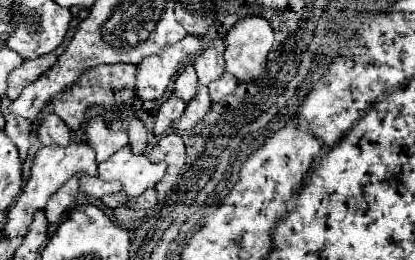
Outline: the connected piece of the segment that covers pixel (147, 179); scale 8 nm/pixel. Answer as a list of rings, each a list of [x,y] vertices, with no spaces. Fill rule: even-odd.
[[[124,146],[120,152],[98,166],[98,176],[104,182],[118,180],[130,200],[142,196],[150,186],[156,186],[164,172],[166,162],[154,164],[146,156],[134,156],[130,146]]]

